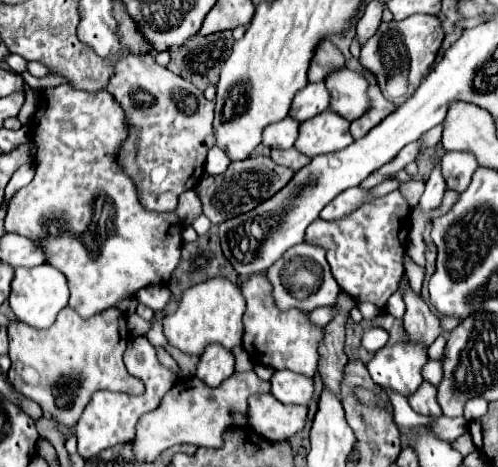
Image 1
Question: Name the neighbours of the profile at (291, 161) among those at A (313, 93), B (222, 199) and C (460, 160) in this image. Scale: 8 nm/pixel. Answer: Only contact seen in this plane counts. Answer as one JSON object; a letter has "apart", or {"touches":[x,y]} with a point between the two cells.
{"A":"apart","B":{"touches":[280,164]},"C":"apart"}

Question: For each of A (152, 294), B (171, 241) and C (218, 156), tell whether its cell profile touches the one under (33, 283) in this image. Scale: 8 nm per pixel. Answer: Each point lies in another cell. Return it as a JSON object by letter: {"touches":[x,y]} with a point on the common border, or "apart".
{"A":"apart","B":{"touches":[64,276]},"C":"apart"}

